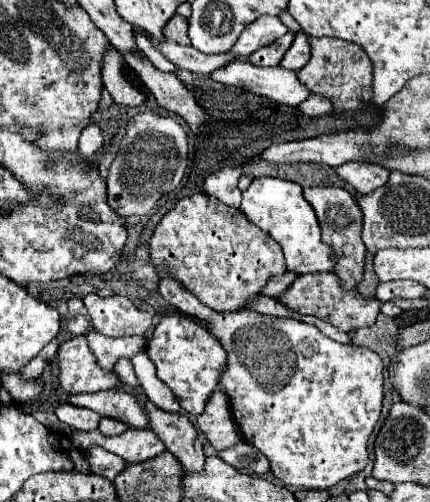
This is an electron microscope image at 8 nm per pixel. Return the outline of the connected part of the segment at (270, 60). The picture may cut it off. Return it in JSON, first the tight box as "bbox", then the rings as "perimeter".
{"bbox":[248,33,294,67],"perimeter":[[[294,33],[282,35],[280,39],[276,39],[276,43],[272,43],[272,45],[268,45],[268,47],[252,53],[252,55],[248,57],[248,61],[254,63],[254,65],[260,65],[260,67],[274,67],[274,65],[280,63],[280,59],[284,57],[284,53],[286,53],[288,47],[292,45],[292,41],[294,41]]]}

